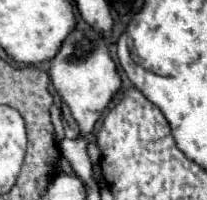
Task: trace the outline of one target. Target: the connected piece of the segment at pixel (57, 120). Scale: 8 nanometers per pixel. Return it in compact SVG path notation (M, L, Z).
M56 105L50 108L51 122L54 127L55 139L57 143L60 143L65 138L65 131L63 126L63 118L61 109Z

